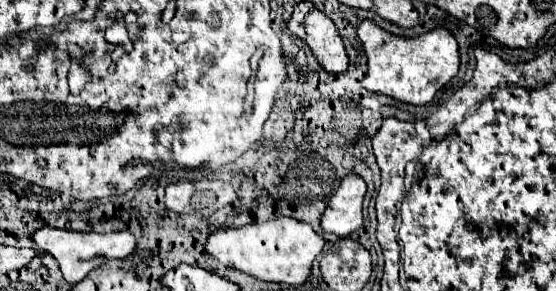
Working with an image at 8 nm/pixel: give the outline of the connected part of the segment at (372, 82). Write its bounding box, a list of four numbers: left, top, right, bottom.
[357,18,459,104]

